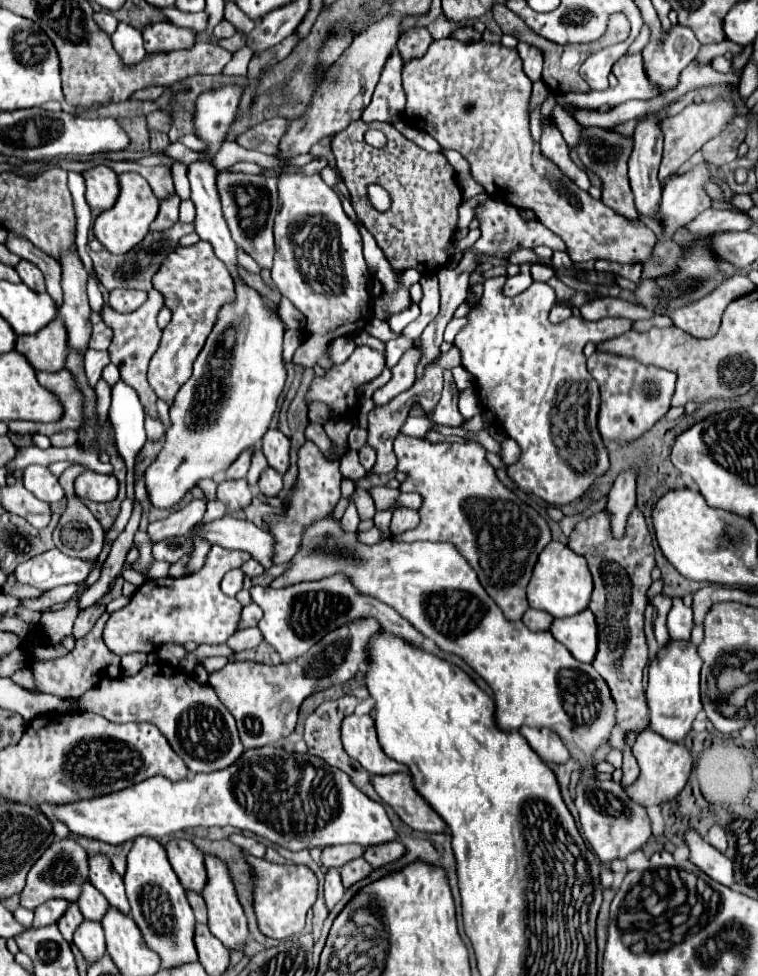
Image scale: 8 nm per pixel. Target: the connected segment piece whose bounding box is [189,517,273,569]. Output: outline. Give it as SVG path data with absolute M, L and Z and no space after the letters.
M221 517L213 523L201 523L189 531L191 537L199 535L211 545L221 545L227 549L241 549L249 551L253 559L261 561L265 569L269 569L271 553L273 553L273 539L271 535L253 525L247 519L235 519L235 517Z

